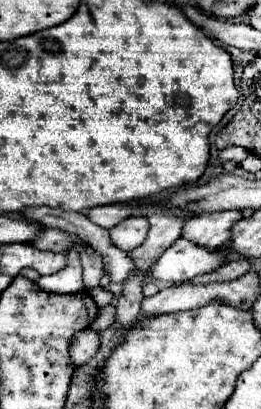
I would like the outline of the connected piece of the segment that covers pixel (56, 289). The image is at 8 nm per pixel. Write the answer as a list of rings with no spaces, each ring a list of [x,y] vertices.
[[[69,251],[67,253],[67,267],[55,275],[39,277],[37,285],[49,293],[79,293],[79,291],[83,291],[81,271],[83,269],[79,263],[79,255],[75,251]]]

